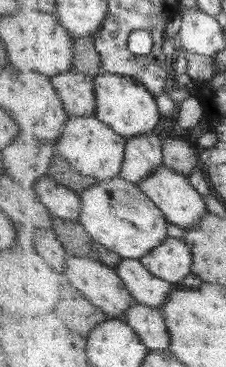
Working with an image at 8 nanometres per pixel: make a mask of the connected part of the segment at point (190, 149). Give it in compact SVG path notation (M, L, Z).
M167 138L163 140L163 152L165 166L187 177L199 166L200 158L195 156L195 146L191 141Z

